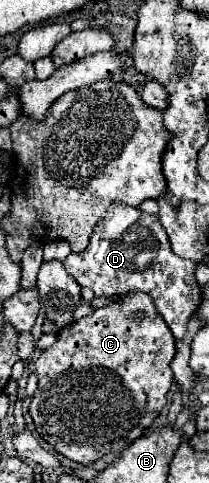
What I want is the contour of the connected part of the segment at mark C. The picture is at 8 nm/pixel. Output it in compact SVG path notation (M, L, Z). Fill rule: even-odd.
M128 292L120 304L98 308L92 316L72 322L58 332L56 344L44 350L36 360L40 382L30 402L30 416L36 432L58 454L84 466L100 460L104 454L126 450L148 430L166 404L166 394L174 380L170 370L174 354L176 340L162 316L158 316L150 296L144 292Z

